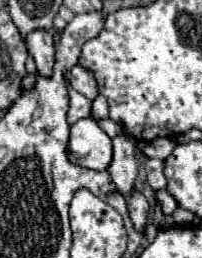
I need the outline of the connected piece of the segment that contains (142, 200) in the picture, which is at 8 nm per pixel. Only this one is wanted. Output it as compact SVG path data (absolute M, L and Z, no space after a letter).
M131 192L131 196L127 198L127 208L129 208L129 216L135 224L135 230L143 232L145 222L147 222L147 214L149 214L149 202L141 192Z

